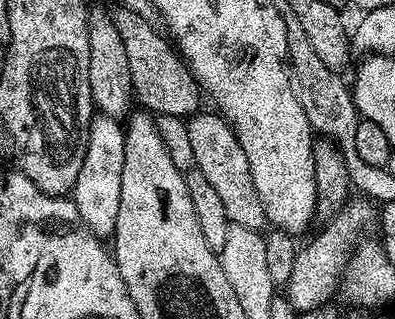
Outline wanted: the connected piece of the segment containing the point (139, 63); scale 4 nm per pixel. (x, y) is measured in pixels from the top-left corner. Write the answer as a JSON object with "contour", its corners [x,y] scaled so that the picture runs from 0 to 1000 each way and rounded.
{"contour":[[[337,50],[332,85],[309,85],[314,154],[324,154],[324,216],[334,216],[334,266],[347,320],[392,364],[433,361],[468,376],[504,345],[506,276],[471,188],[435,144],[433,125],[397,97],[390,72]]]}

